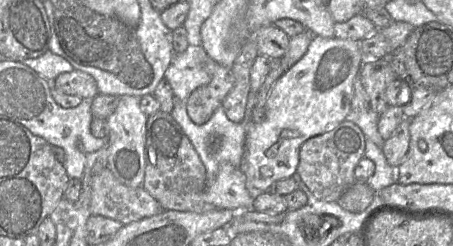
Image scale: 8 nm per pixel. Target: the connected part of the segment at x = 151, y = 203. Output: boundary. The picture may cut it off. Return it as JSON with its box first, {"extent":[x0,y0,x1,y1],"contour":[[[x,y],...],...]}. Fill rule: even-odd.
{"extent":[90,167,162,226],"contour":[[[106,167],[92,179],[90,212],[93,216],[104,216],[119,221],[123,226],[162,212],[159,202],[143,186],[131,188],[121,183]]]}

